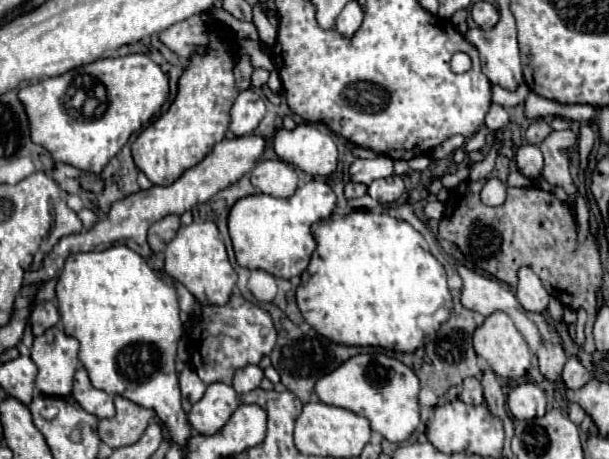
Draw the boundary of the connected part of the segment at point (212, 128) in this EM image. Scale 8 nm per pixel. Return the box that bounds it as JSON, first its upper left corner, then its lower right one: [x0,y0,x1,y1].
[132,27,238,185]

